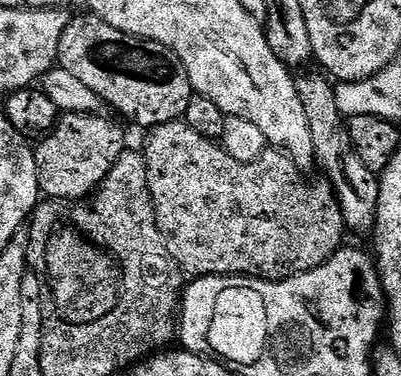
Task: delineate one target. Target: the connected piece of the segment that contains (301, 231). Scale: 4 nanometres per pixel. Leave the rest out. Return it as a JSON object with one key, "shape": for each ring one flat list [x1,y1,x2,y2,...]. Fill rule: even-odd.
{"shape":[[182,119,173,120,169,124,156,124,154,128,150,129,149,135,151,136,147,140,147,149,145,149,145,155,147,158,147,174,148,174,148,186,151,190,152,200,155,203,155,217,158,220,159,227,162,228,165,235,165,247,171,256,179,263,184,273,190,274,192,277,198,278,200,276,257,276,264,280,288,280,290,276,296,276,302,272,308,272,313,270,317,266,327,263,336,252,339,251,341,245,344,243,343,232,345,233,345,225,343,222,343,211,339,205,339,198,335,195,335,189,330,183,324,182,324,184,311,185,307,181,307,176,301,164,294,159,290,154,283,150,268,150,266,154,259,160,254,160,246,164,245,162,239,162,237,158,233,158,229,155,226,149,223,148,222,143,216,142,212,137,203,136,200,132,195,130,193,126,189,126]]}

